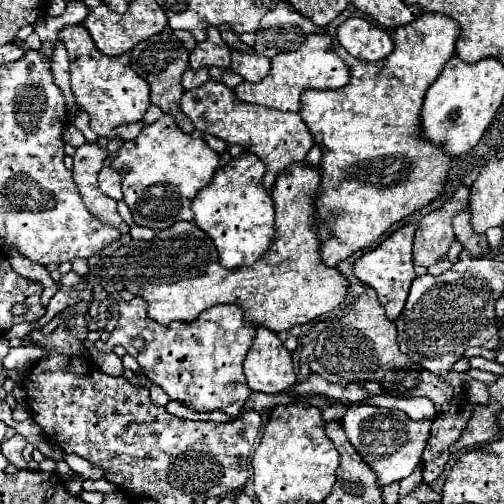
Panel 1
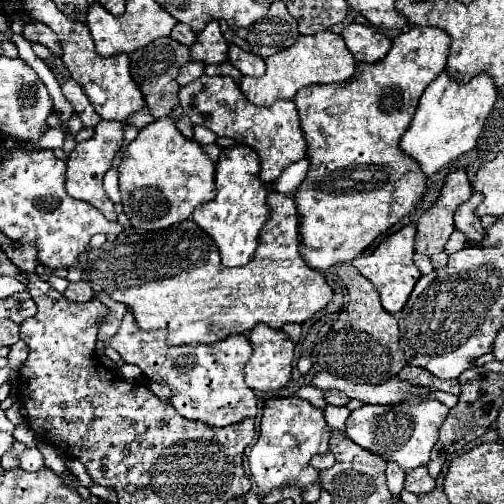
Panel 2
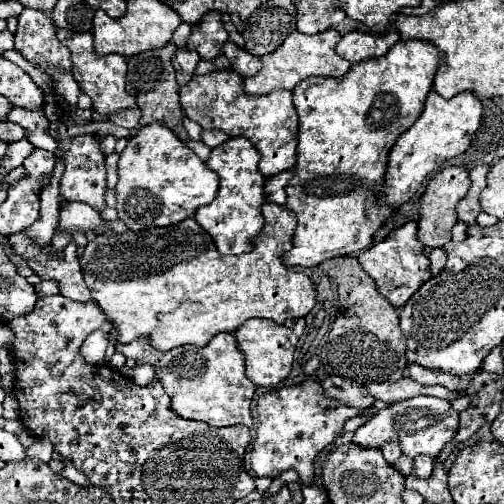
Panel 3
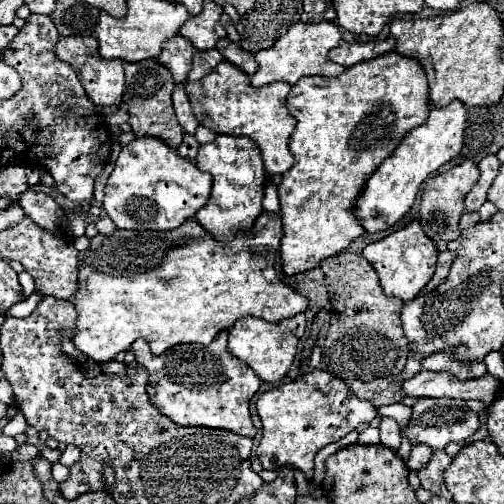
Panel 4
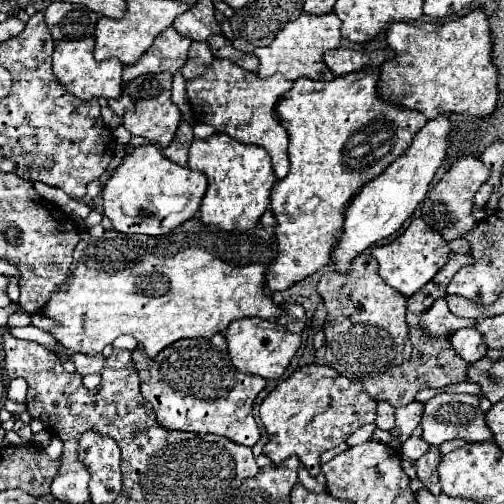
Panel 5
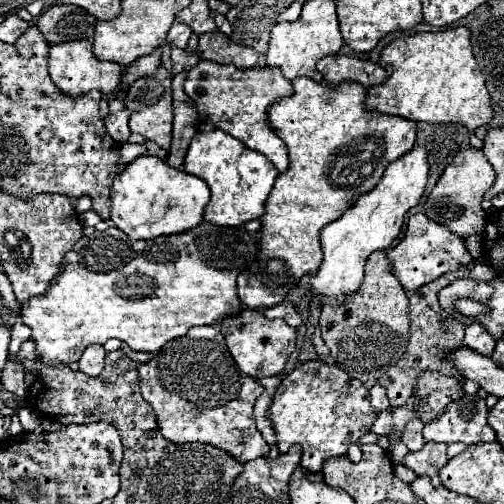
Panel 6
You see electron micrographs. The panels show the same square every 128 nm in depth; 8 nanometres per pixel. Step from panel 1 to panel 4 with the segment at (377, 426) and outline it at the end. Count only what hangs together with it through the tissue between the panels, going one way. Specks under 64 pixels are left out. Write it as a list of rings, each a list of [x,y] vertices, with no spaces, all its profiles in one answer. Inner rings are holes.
[[[424,398],[418,400],[412,406],[412,420],[410,426],[406,430],[406,436],[410,438],[412,444],[416,442],[424,442],[428,444],[432,450],[442,450],[448,442],[462,442],[466,438],[470,438],[478,428],[480,428],[480,420],[478,414],[474,414],[464,400],[454,400],[454,398]],[[368,426],[358,436],[358,444],[378,444],[378,440],[380,440],[380,432],[378,432],[378,428],[372,428],[372,426]]]

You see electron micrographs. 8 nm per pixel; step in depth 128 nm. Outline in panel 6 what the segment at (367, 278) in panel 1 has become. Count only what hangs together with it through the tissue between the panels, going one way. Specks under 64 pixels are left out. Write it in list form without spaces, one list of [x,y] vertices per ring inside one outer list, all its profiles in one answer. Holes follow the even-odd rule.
[[[414,214],[408,218],[404,238],[398,242],[398,246],[386,250],[386,256],[394,266],[394,276],[398,276],[400,284],[408,292],[414,292],[420,286],[458,268],[472,268],[472,256],[464,244],[464,238],[448,228],[442,228],[442,224],[432,222],[426,214]]]

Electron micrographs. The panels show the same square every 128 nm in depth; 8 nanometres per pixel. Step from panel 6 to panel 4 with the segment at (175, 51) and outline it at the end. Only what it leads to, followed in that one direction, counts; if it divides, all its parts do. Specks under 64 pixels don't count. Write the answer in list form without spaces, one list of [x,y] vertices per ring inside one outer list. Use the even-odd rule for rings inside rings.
[[[216,48],[212,50],[198,50],[192,58],[192,70],[188,74],[190,82],[196,82],[200,78],[204,78],[208,72],[212,72],[216,68],[216,64],[222,60],[220,52]]]

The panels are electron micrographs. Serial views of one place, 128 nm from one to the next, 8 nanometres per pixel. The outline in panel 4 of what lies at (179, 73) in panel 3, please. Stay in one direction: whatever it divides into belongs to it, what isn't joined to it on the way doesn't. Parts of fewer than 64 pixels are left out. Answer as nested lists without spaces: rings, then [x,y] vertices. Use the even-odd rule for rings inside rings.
[[[176,34],[164,42],[162,52],[156,60],[172,72],[172,78],[176,84],[182,84],[190,72],[192,56],[194,56],[192,42],[184,40],[184,36]]]

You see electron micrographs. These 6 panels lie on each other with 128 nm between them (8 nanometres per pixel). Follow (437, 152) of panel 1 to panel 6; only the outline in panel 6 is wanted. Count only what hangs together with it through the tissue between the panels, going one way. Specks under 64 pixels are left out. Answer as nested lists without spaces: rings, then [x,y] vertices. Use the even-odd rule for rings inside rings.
[[[296,78],[294,96],[282,98],[274,102],[268,110],[268,122],[278,138],[284,140],[290,154],[290,166],[284,174],[280,174],[274,182],[274,188],[266,200],[266,210],[260,218],[260,250],[256,256],[256,264],[244,268],[238,276],[238,298],[242,306],[248,308],[272,308],[282,304],[288,290],[276,288],[292,288],[302,276],[314,274],[320,266],[322,250],[320,250],[320,230],[340,218],[358,196],[370,192],[382,178],[386,166],[406,152],[414,148],[416,142],[416,124],[410,120],[402,120],[400,116],[380,116],[378,112],[368,112],[364,108],[364,88],[356,88],[356,84],[344,84],[340,92],[332,92],[332,88],[324,88],[324,82],[314,82],[312,78]]]

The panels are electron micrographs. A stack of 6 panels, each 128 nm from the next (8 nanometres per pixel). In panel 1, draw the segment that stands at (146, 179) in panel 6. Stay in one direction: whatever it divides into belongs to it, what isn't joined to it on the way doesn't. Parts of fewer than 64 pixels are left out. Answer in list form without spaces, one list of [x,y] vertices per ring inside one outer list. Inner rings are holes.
[[[162,114],[154,124],[144,126],[134,140],[124,142],[118,156],[112,160],[112,168],[122,178],[124,202],[128,204],[134,222],[152,230],[162,230],[174,222],[194,218],[190,204],[198,190],[210,184],[218,168],[218,152],[200,136],[180,132],[174,118]]]

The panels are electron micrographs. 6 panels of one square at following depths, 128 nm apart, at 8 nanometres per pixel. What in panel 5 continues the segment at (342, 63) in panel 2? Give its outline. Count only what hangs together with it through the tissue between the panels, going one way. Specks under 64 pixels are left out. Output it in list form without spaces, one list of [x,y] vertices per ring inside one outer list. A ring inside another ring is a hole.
[[[302,12],[302,16],[290,24],[286,24],[272,44],[264,48],[256,48],[254,54],[260,60],[258,76],[268,78],[272,74],[282,74],[286,80],[296,80],[296,78],[312,78],[312,80],[332,80],[332,72],[328,72],[328,66],[324,66],[324,52],[340,48],[340,20],[334,12],[316,16]]]

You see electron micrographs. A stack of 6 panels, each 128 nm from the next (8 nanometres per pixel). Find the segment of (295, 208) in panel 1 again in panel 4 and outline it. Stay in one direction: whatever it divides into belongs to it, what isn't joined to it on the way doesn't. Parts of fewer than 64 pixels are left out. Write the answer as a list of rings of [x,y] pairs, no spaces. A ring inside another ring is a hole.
[[[268,212],[256,220],[250,234],[242,232],[230,242],[216,240],[194,218],[188,218],[182,226],[168,232],[114,230],[108,236],[98,234],[90,240],[90,248],[82,252],[78,262],[78,292],[70,298],[78,314],[72,344],[94,362],[106,362],[114,360],[114,356],[124,352],[136,338],[144,338],[158,356],[182,342],[210,344],[218,332],[228,330],[240,316],[280,322],[304,312],[308,300],[284,284],[280,270],[276,272],[274,256],[278,256],[280,238],[282,220],[278,214]]]

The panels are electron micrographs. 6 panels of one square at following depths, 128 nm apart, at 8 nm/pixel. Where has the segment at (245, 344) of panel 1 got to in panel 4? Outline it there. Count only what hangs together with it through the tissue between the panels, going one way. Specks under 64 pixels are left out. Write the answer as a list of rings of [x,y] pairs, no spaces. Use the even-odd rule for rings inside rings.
[[[220,332],[210,346],[180,344],[178,348],[170,348],[160,356],[154,356],[146,340],[140,338],[132,344],[132,352],[136,356],[136,362],[148,370],[148,394],[152,404],[160,410],[160,414],[168,416],[174,424],[222,428],[240,436],[254,438],[256,428],[252,424],[248,404],[252,396],[258,392],[262,380],[250,366],[228,354],[226,338],[228,332]]]

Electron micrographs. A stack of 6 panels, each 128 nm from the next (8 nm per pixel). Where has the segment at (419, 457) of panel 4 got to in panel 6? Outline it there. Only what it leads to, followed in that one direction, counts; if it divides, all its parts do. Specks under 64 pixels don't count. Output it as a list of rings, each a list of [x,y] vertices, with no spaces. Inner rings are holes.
[[[412,420],[404,426],[402,432],[402,442],[408,446],[408,450],[420,450],[424,446],[424,438],[422,438],[422,428],[424,424],[420,420]]]

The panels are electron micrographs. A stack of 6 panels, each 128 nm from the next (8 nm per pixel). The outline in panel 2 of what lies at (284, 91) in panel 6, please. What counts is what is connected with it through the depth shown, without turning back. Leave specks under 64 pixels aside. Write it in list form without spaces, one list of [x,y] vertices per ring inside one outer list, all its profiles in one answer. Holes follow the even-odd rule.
[[[200,76],[198,80],[186,84],[180,88],[180,106],[192,120],[192,124],[200,124],[210,128],[216,136],[228,136],[244,142],[246,146],[254,148],[260,156],[260,162],[264,166],[264,172],[260,174],[262,182],[270,184],[274,182],[280,172],[302,160],[306,156],[306,144],[304,134],[300,130],[298,110],[292,100],[276,100],[272,106],[254,106],[244,98],[240,92],[240,86],[230,76]]]

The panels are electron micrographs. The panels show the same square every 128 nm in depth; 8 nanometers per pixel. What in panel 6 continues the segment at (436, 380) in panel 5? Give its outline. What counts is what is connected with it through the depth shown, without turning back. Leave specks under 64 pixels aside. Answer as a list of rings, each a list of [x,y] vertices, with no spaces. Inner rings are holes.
[[[474,262],[474,268],[468,270],[468,276],[464,276],[464,270],[460,272],[450,272],[448,276],[440,276],[436,280],[432,280],[432,284],[426,284],[424,288],[418,288],[412,296],[410,296],[410,344],[406,349],[404,355],[398,360],[398,362],[382,376],[380,376],[380,384],[386,386],[386,393],[390,398],[390,404],[396,408],[400,404],[406,404],[408,400],[412,400],[412,388],[416,386],[416,376],[420,372],[426,372],[426,370],[436,370],[436,372],[446,372],[448,376],[456,376],[456,378],[462,378],[460,372],[456,372],[452,368],[452,362],[448,362],[445,356],[440,354],[452,350],[452,348],[460,348],[462,346],[462,340],[464,340],[464,324],[458,322],[454,316],[446,314],[442,308],[440,308],[440,302],[438,302],[438,292],[442,288],[446,288],[448,284],[452,284],[454,280],[458,278],[472,278],[472,280],[482,280],[482,282],[490,282],[494,280],[494,270],[486,264],[480,264],[480,262]]]

